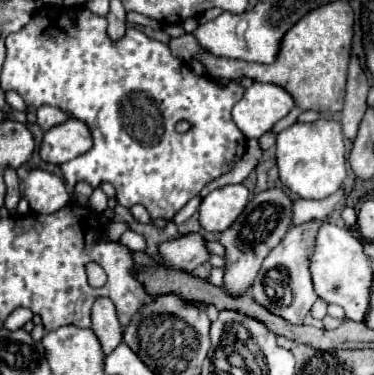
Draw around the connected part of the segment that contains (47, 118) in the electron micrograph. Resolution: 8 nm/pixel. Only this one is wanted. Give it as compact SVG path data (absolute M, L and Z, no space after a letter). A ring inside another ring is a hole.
M39 107L37 109L37 123L43 131L59 125L59 123L65 123L69 119L69 115L57 107Z

